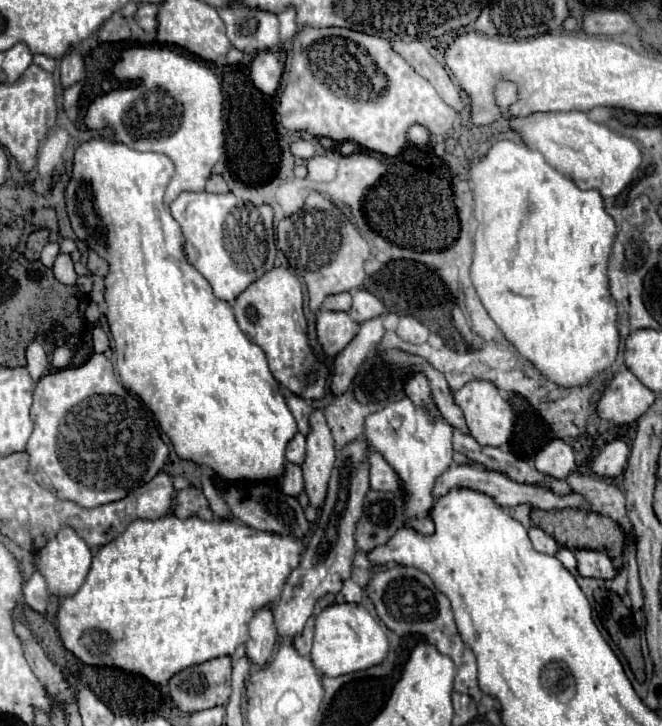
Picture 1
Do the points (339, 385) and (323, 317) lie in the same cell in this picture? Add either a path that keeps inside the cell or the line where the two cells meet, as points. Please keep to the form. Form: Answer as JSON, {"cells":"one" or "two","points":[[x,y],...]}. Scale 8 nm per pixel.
{"cells":"two","points":[[332,359],[335,358],[344,348],[346,348],[346,346],[354,339],[354,336],[356,336],[356,334]]}

